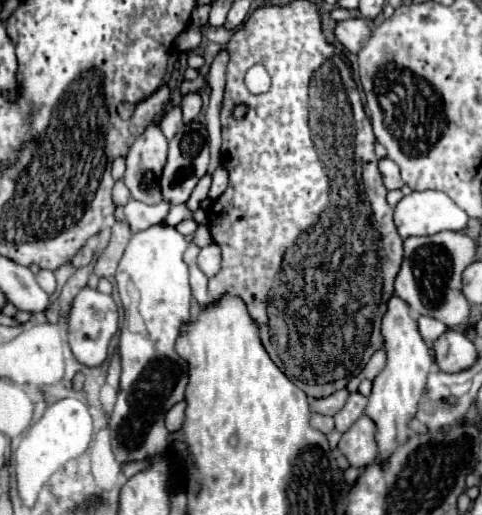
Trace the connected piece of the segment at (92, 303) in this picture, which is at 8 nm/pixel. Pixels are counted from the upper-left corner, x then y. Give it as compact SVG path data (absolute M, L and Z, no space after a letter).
M81 289L73 301L69 313L69 347L81 365L97 367L107 359L111 337L117 333L117 305L111 295L103 295L97 289Z

